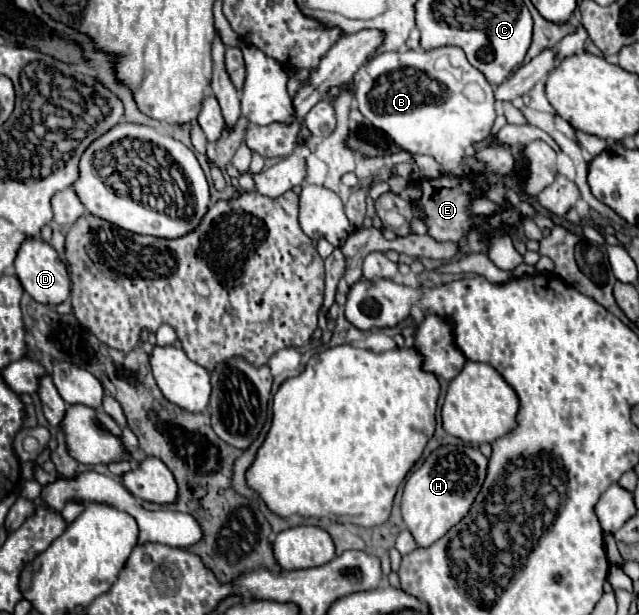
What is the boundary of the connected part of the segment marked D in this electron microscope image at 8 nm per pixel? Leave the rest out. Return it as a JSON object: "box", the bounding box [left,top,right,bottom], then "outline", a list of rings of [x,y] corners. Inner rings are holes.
{"box":[16,238,72,306],"outline":[[[28,238],[16,256],[16,276],[20,278],[24,290],[40,304],[50,304],[50,306],[58,306],[62,304],[72,290],[72,282],[70,282],[70,274],[66,268],[66,262],[60,258],[60,254],[46,242],[42,242],[40,238]]]}

